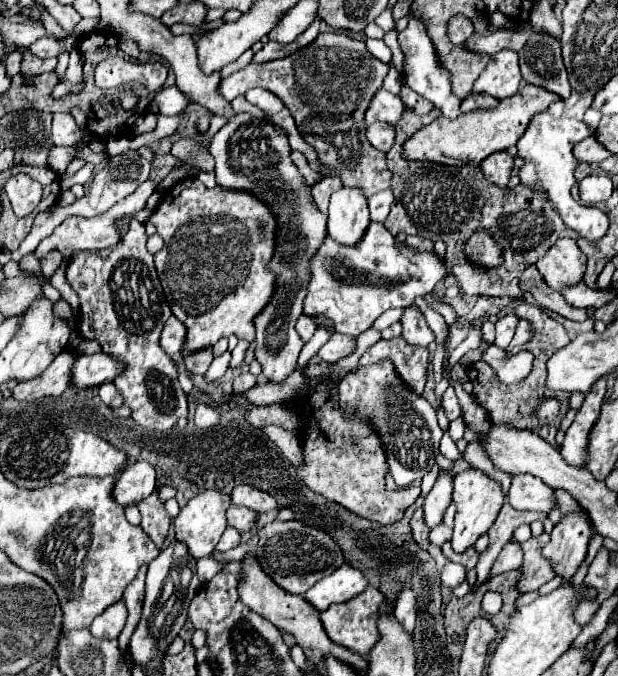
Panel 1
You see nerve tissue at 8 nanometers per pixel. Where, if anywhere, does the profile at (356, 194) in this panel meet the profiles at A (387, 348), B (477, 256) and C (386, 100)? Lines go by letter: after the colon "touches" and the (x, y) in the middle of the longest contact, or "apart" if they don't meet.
A: apart
B: apart
C: apart

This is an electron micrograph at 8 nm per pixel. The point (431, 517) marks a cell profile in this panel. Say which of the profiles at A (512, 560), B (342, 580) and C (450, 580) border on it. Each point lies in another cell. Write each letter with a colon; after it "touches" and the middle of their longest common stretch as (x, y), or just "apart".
A: apart
B: apart
C: apart

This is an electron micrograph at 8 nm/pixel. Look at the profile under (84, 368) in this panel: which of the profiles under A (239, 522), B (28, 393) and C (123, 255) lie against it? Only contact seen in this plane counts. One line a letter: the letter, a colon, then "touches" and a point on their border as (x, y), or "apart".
A: apart
B: touches (71, 369)
C: touches (119, 359)

